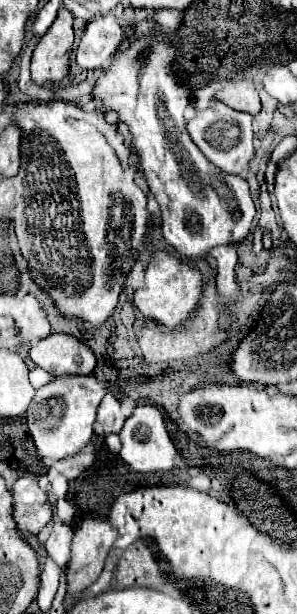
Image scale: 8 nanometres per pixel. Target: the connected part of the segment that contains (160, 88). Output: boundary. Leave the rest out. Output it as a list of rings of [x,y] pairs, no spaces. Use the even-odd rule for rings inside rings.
[[[139,17],[137,25],[135,25],[135,33],[137,33],[137,41],[131,43],[131,47],[117,55],[113,65],[101,73],[97,77],[93,95],[95,99],[99,99],[105,111],[117,111],[119,119],[129,125],[129,131],[133,135],[131,141],[131,149],[139,155],[139,171],[145,175],[149,191],[155,195],[159,207],[161,207],[161,233],[163,239],[173,245],[173,249],[189,259],[189,261],[199,261],[199,259],[207,259],[209,251],[217,245],[237,245],[241,243],[253,225],[255,219],[255,205],[249,193],[249,185],[245,179],[237,177],[237,175],[227,175],[223,171],[219,171],[213,163],[209,163],[205,159],[205,155],[195,147],[195,143],[191,143],[191,137],[187,135],[185,129],[185,119],[183,119],[183,111],[187,107],[187,93],[185,89],[175,81],[171,63],[177,55],[177,49],[169,43],[169,41],[153,41],[147,35],[151,33],[151,23],[147,23],[147,17]],[[145,41],[155,43],[155,55],[147,55],[143,57],[139,51],[139,45],[145,45]]]

